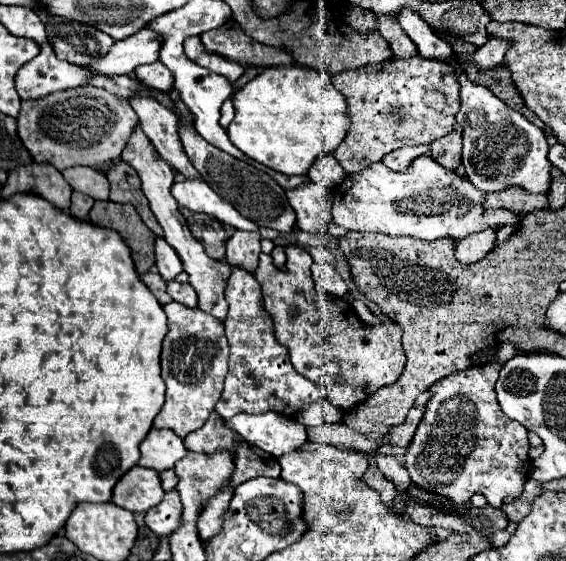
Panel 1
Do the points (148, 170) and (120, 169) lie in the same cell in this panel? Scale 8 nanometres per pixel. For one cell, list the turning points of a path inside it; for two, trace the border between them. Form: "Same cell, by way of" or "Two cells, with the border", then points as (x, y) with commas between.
Two cells, with the border (120, 159), (127, 161), (127, 164), (130, 164), (139, 175), (141, 190), (147, 197), (157, 222), (159, 222), (160, 227), (164, 230), (164, 237)

